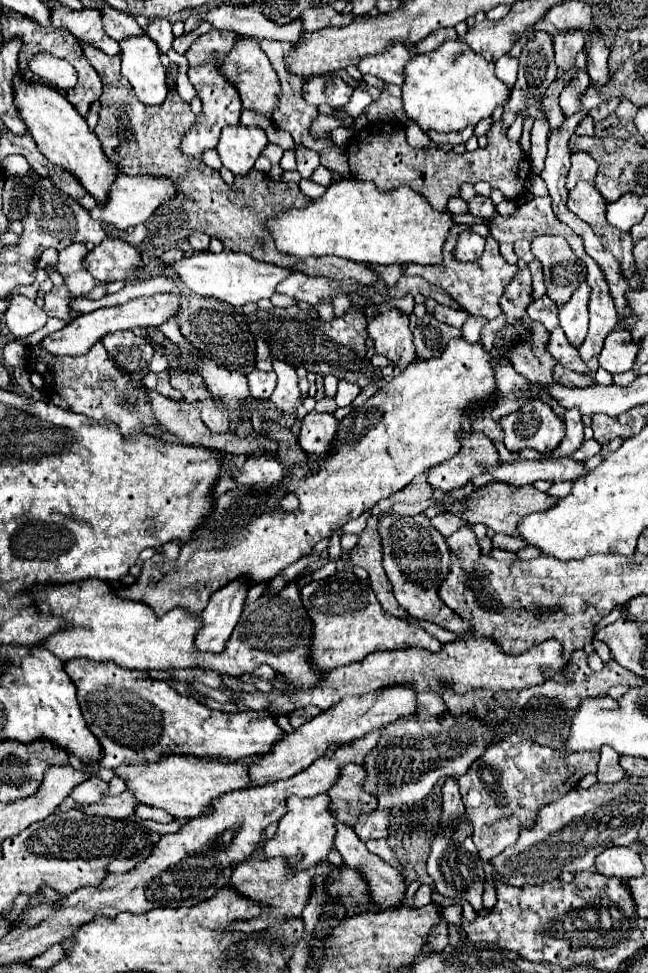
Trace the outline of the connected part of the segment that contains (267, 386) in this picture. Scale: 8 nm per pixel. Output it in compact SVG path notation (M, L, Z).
M253 371L249 377L249 387L251 387L251 395L255 399L269 399L271 391L275 387L275 373L263 373L263 371Z

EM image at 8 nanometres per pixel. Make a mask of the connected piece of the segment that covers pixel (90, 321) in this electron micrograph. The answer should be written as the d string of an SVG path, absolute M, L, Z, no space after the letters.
M159 293L153 297L139 297L139 299L131 299L123 305L117 307L107 307L107 309L97 309L93 313L87 315L79 315L75 321L71 321L65 329L55 331L51 335L47 335L41 341L41 347L51 353L51 355L83 355L87 353L97 341L103 339L103 335L115 333L115 331L123 331L123 329L135 329L135 327L159 327L161 323L165 323L169 317L173 317L179 309L179 297L173 293Z

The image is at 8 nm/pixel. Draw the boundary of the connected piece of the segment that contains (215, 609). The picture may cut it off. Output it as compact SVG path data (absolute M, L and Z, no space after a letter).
M239 577L211 595L201 613L203 629L195 637L195 647L211 653L225 649L225 643L241 617L249 587L251 581L247 577Z

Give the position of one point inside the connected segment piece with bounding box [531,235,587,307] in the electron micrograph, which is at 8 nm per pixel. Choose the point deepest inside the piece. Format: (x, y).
(563, 273)

